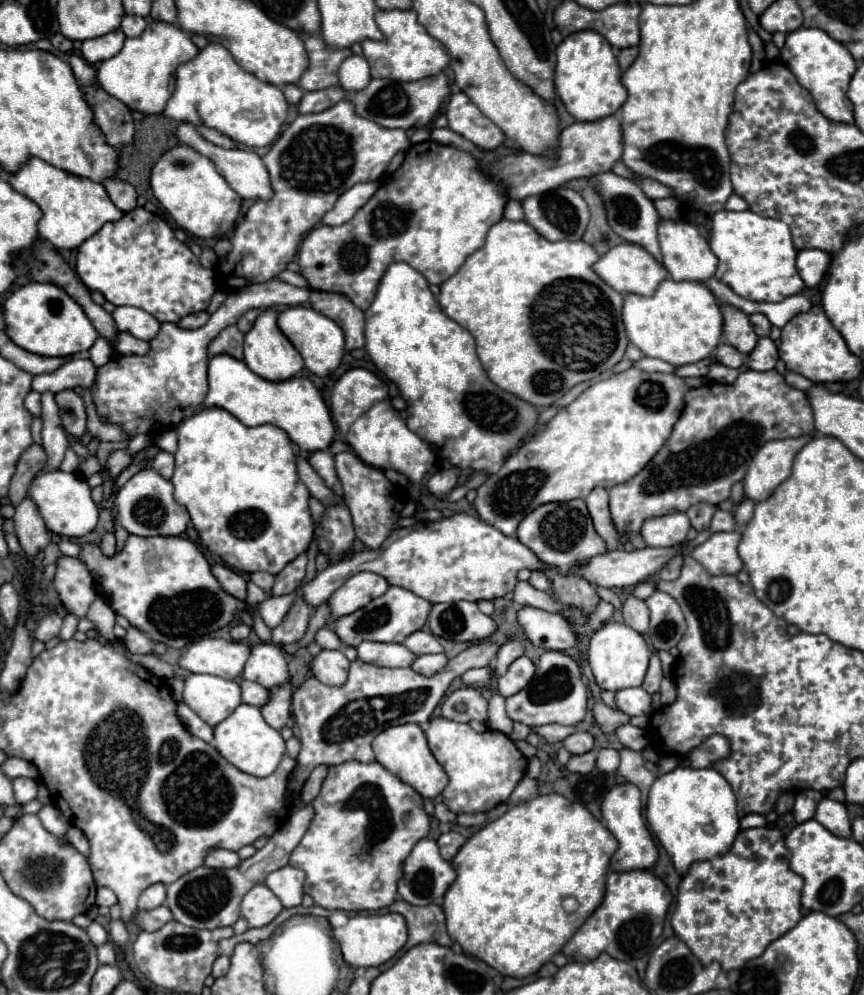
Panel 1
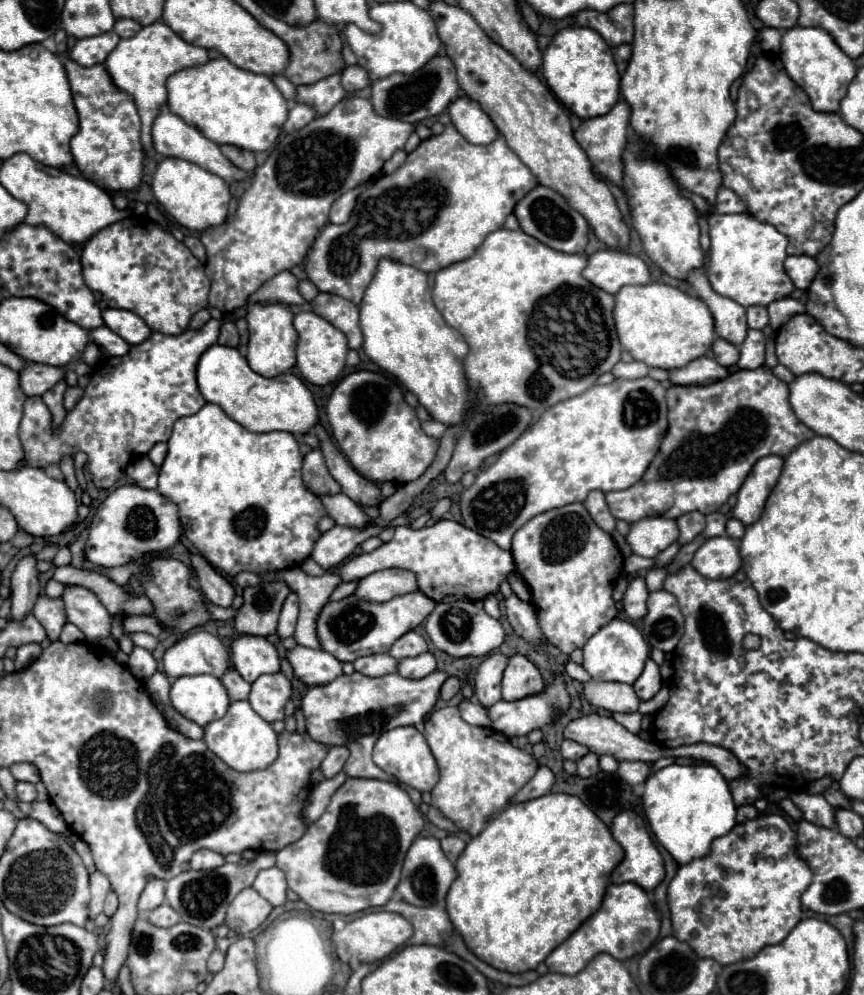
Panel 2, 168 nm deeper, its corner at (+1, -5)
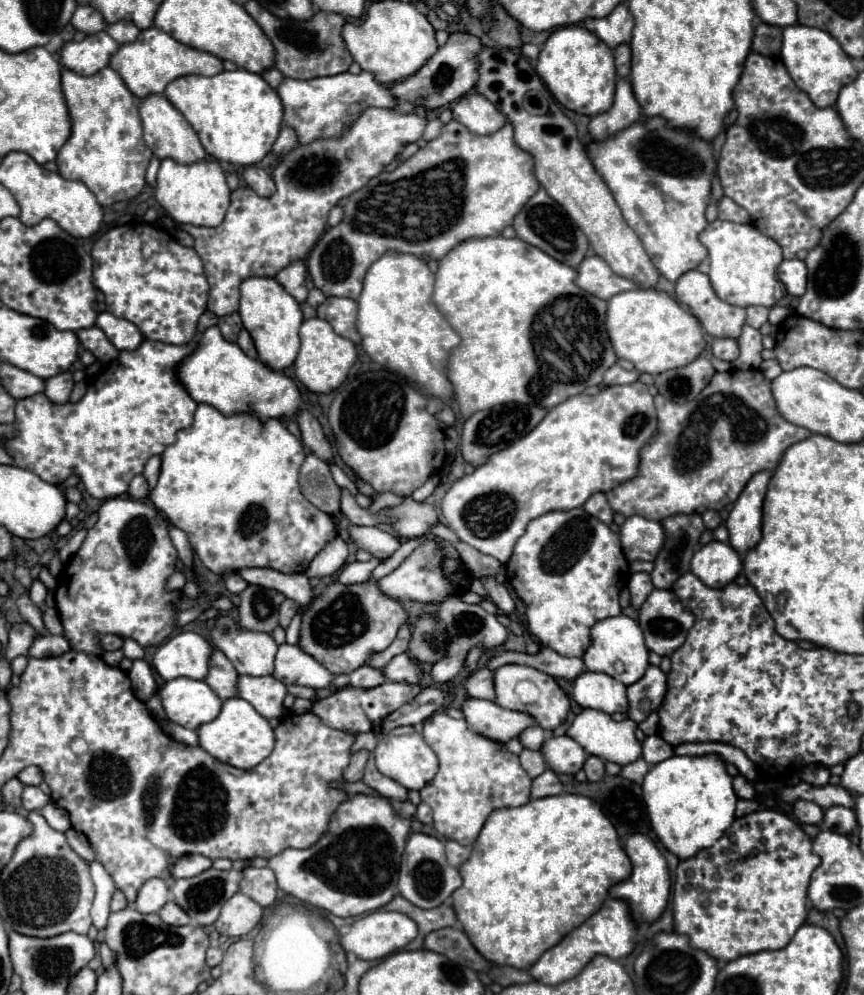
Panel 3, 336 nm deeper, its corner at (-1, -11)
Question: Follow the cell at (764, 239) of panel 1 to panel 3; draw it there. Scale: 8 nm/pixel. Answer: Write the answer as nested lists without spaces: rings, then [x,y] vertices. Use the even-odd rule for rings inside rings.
[[[716,219],[708,223],[708,227],[700,233],[700,241],[708,249],[710,283],[722,301],[736,307],[774,307],[786,293],[786,287],[776,277],[778,265],[784,259],[782,247],[774,239],[760,233],[754,225]]]

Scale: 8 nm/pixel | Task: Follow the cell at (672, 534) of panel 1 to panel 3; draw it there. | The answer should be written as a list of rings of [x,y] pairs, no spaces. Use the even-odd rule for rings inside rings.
[[[628,517],[620,527],[620,541],[626,559],[632,561],[654,561],[666,539],[662,523],[644,517]]]

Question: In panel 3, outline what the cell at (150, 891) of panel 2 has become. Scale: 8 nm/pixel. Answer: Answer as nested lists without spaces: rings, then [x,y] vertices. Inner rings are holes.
[[[162,879],[146,881],[140,891],[134,907],[140,913],[158,913],[170,901],[170,891]]]

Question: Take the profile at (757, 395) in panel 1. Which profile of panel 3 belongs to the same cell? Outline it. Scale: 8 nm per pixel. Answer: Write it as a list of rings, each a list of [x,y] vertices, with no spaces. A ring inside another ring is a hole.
[[[748,369],[716,373],[710,385],[688,403],[674,403],[656,395],[658,435],[642,449],[638,475],[606,493],[612,511],[624,517],[640,515],[652,521],[662,521],[680,513],[704,513],[708,509],[720,511],[728,503],[734,503],[754,473],[762,469],[774,471],[790,445],[812,435],[808,429],[788,423],[778,413],[770,385],[772,381],[766,379],[760,369]]]

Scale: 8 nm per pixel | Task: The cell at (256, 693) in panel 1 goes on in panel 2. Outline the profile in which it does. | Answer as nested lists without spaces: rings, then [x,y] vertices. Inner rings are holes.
[[[230,667],[222,677],[220,677],[222,685],[226,687],[228,691],[228,697],[230,701],[238,701],[238,699],[248,699],[248,693],[250,693],[250,685],[240,677],[240,673]]]

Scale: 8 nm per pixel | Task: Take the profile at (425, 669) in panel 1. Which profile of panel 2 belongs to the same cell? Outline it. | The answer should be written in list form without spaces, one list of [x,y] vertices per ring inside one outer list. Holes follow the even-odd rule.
[[[420,653],[416,657],[400,659],[398,661],[398,675],[408,677],[408,679],[422,679],[436,671],[436,659],[432,653]]]

